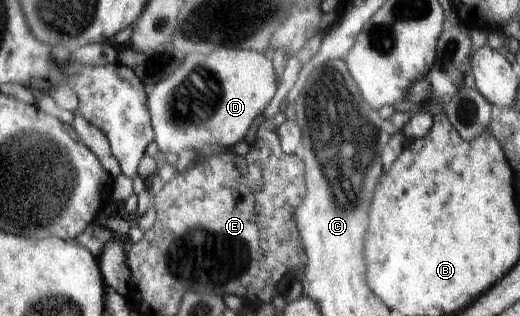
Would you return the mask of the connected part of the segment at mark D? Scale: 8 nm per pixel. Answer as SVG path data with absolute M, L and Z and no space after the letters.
M217 47L209 55L193 53L189 55L177 71L169 77L155 84L150 93L147 93L147 109L151 127L153 128L154 141L159 152L175 153L192 150L198 153L203 145L216 145L233 148L233 145L245 139L251 123L256 117L263 114L269 102L273 99L278 88L277 75L268 55L257 53L253 50L229 49L229 47Z

